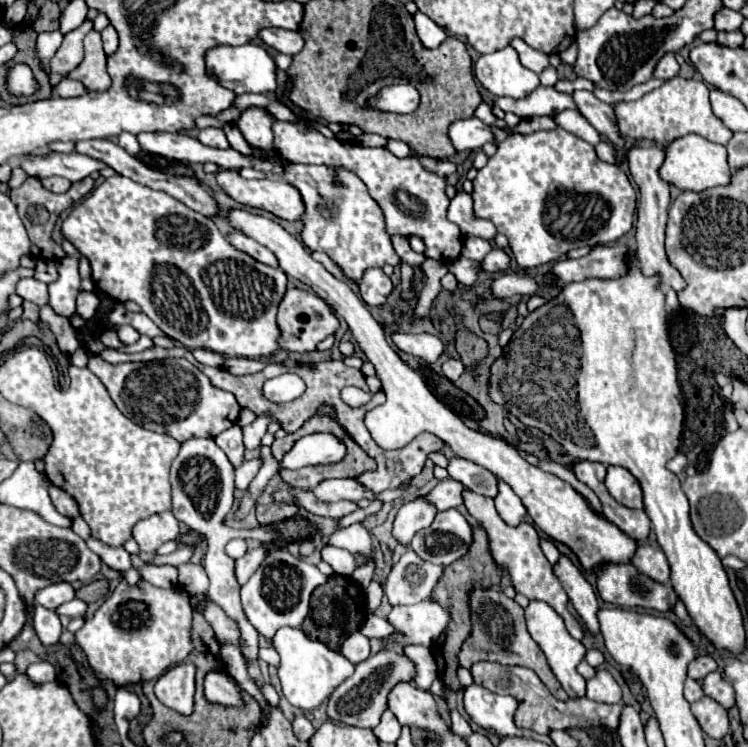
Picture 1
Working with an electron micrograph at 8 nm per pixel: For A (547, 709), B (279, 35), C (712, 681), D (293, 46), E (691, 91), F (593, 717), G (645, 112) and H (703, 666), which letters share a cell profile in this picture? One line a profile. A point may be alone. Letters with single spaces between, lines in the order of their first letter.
A F
B D
C
E G
H

